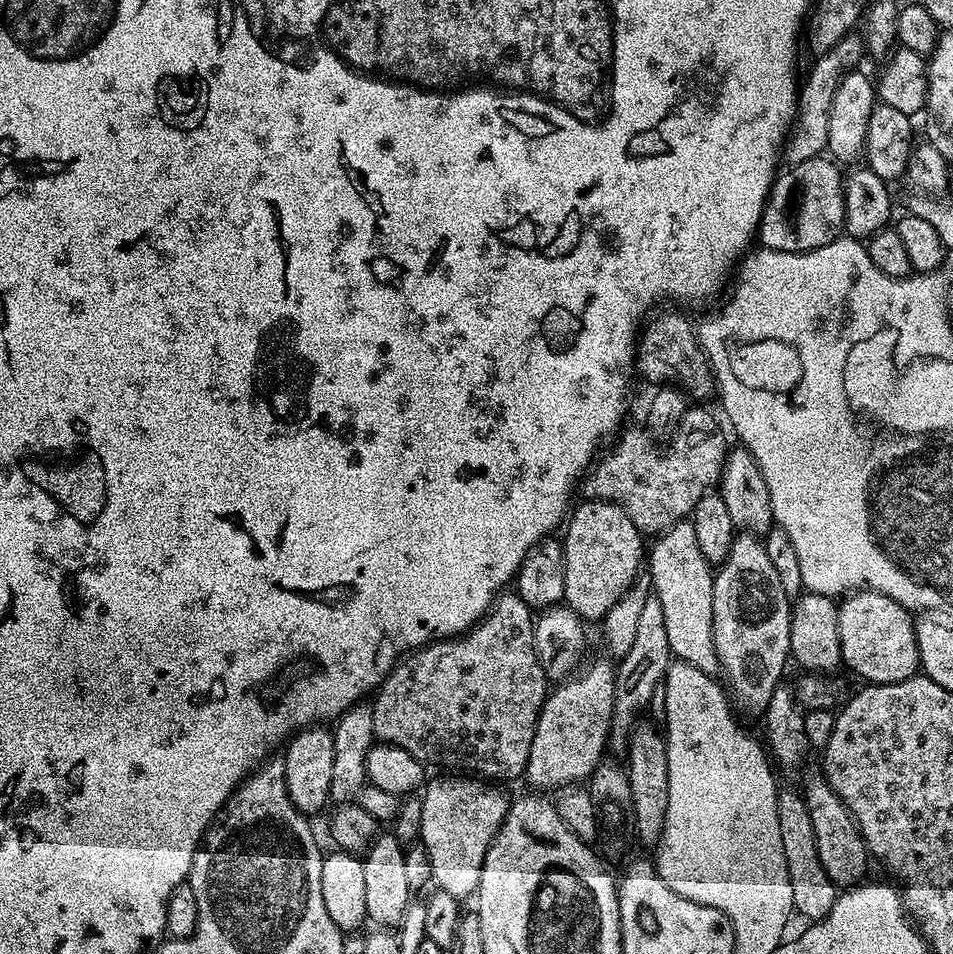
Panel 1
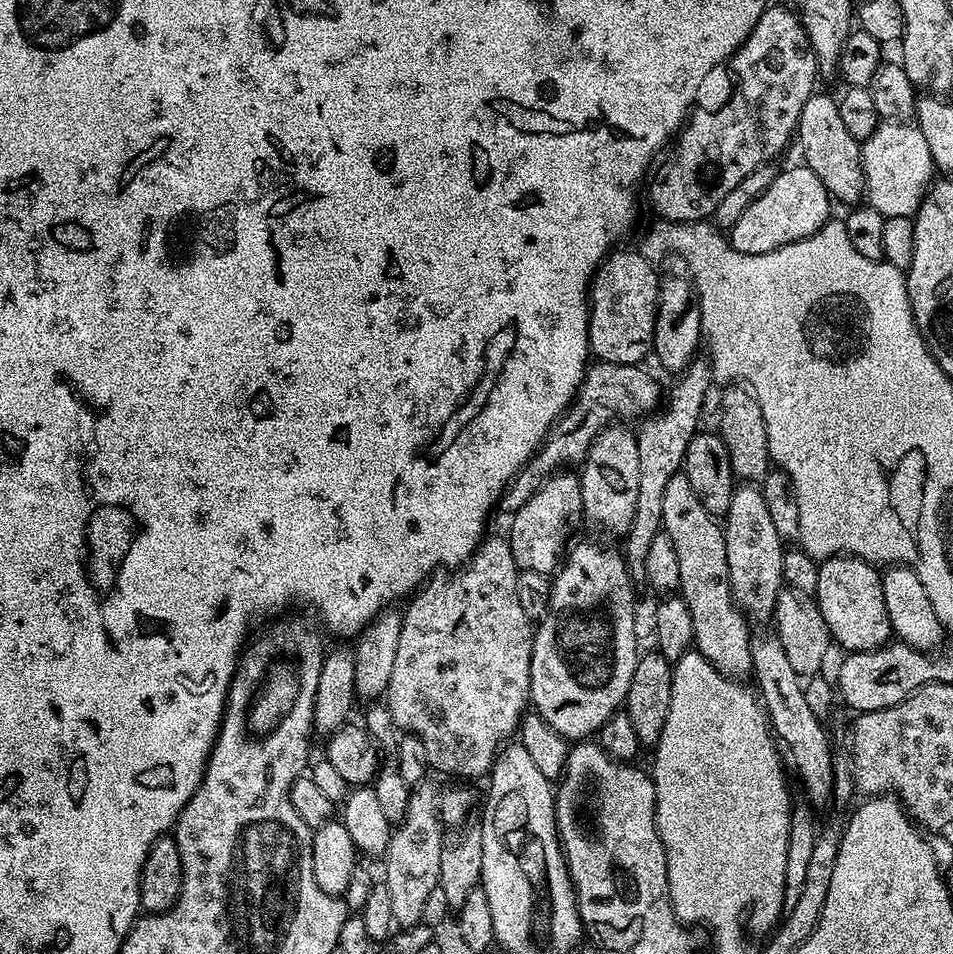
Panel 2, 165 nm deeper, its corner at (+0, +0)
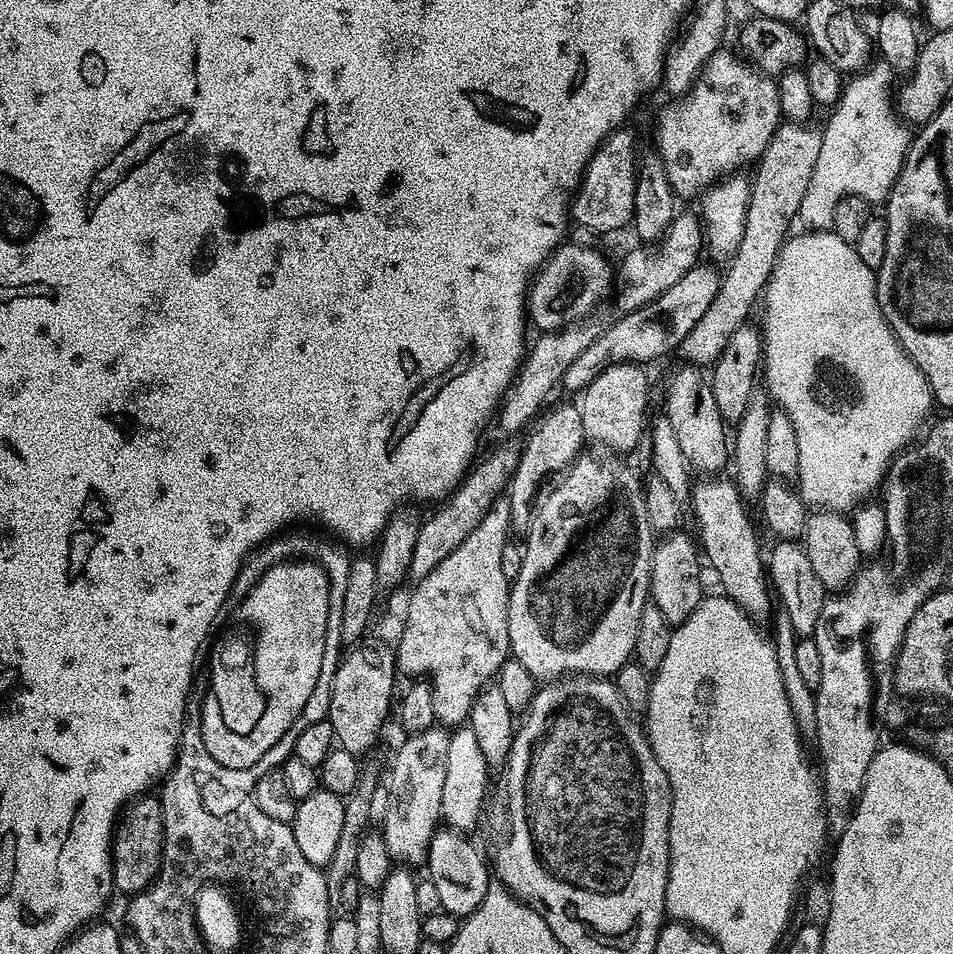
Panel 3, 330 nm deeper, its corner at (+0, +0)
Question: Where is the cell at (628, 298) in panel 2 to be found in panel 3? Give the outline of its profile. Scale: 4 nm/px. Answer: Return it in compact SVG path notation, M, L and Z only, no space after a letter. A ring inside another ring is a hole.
M561 243L552 255L544 261L543 268L536 273L526 297L526 312L541 333L558 332L569 327L568 312L572 316L584 316L592 312L614 288L614 268L595 247ZM568 296L572 296L568 300Z

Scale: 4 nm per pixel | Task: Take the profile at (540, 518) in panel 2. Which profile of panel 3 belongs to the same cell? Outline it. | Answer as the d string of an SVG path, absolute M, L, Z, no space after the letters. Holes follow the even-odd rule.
M576 406L556 409L533 430L532 437L528 441L526 439L523 441L520 461L512 475L512 483L506 489L506 499L510 506L513 529L521 528L524 530L529 527L534 515L534 505L541 495L540 483L551 472L563 473L581 455L580 447L583 444L586 444L586 437L580 417L580 409Z

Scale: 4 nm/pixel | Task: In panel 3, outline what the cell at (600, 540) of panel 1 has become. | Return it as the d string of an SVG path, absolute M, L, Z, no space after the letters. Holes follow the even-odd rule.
M625 363L612 365L600 374L588 388L582 392L584 401L578 404L584 435L589 441L601 444L604 448L613 448L616 452L628 452L640 440L640 435L645 435L644 419L648 416L648 376L643 372L645 370L639 363Z

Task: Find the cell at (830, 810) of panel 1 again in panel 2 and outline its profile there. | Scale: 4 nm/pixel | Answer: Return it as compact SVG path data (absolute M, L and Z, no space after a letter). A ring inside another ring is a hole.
M768 630L761 636L751 637L752 673L756 678L755 691L758 693L765 712L768 713L768 722L772 725L773 733L782 745L783 751L792 759L796 767L796 774L804 786L804 792L818 807L833 799L834 778L836 777L837 757L832 756L832 740L828 737L825 725L814 716L806 703L804 693L805 681L796 673L794 666L790 666L786 658L786 650L782 650L782 642L775 631Z

